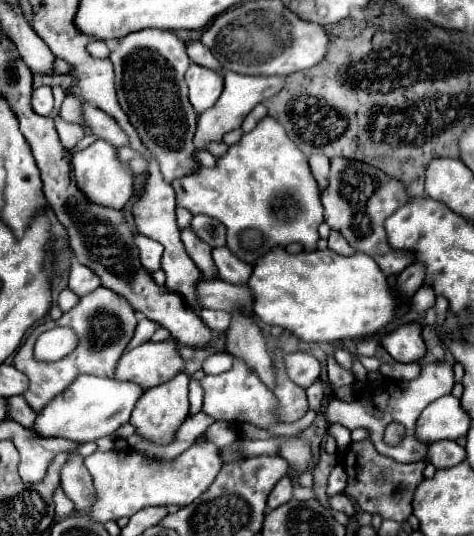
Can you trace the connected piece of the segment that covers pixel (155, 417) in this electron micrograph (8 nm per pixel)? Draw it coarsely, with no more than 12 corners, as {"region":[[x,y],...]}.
{"region":[[185,374],[145,390],[131,424],[159,444],[189,416]]}

